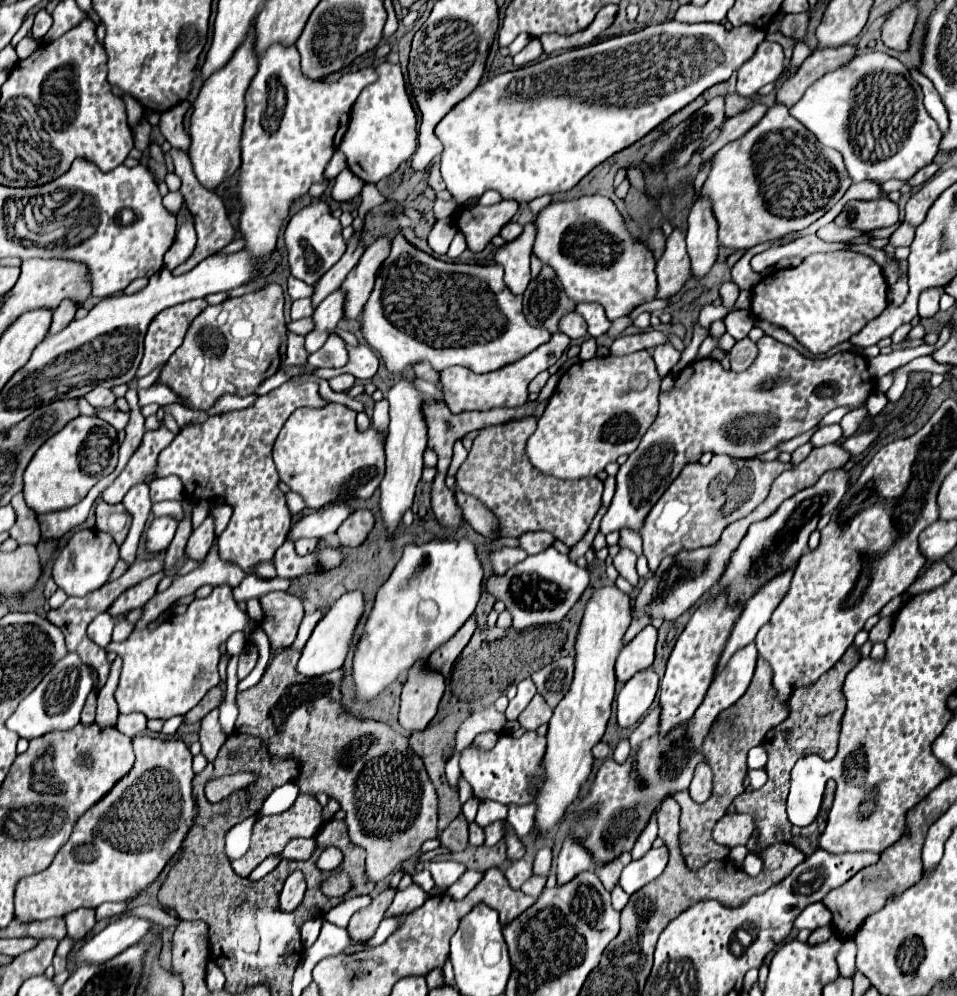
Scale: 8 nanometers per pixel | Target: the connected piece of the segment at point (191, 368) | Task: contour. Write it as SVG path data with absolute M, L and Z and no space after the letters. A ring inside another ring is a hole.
M270 284L260 292L246 294L240 298L228 298L218 306L208 306L188 328L184 344L170 356L164 370L160 372L158 384L170 386L176 394L188 398L194 410L208 410L216 398L226 392L248 396L254 388L278 372L280 354L278 346L286 340L286 320L284 320L284 294L278 284Z

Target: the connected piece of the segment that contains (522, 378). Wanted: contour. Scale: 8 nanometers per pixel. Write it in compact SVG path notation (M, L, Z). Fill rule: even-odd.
M556 332L552 334L552 340L544 346L540 346L536 352L524 356L516 364L508 364L506 368L500 368L496 372L488 374L474 374L472 370L464 366L452 366L440 372L440 384L444 390L444 404L450 408L452 414L460 412L472 412L472 410L492 410L492 408L512 408L522 406L528 400L528 384L542 372L548 370L552 364L558 362L562 352L568 348L570 340L568 336Z

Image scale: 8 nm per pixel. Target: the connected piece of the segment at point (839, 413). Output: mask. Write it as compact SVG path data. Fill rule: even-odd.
M845 406L837 407L834 410L831 410L828 414L826 414L826 418L821 420L818 424L819 427L839 423L845 414L851 411L851 408Z

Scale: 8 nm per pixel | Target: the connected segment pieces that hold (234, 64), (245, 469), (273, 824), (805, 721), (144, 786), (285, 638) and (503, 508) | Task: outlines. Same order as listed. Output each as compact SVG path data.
M254 28L248 30L244 42L232 54L232 60L218 72L214 72L202 86L196 102L194 112L190 118L190 160L200 184L208 190L214 190L224 178L232 176L240 168L240 138L242 138L242 124L244 124L244 94L246 88L256 74L258 58L254 52Z
M286 382L280 388L258 396L258 402L254 406L238 410L238 412L226 412L220 416L212 416L206 422L192 424L180 430L180 434L172 440L168 448L164 448L158 456L158 466L154 470L154 478L164 478L164 476L178 476L184 486L184 498L192 504L198 504L200 500L216 500L222 498L224 504L232 506L234 514L230 518L228 528L220 534L218 538L218 548L220 548L220 558L222 560L232 560L234 564L240 564L240 568L252 568L252 564L258 564L260 560L272 560L276 550L282 546L286 540L290 526L292 526L292 514L286 506L286 494L280 492L278 488L278 472L272 462L272 444L288 420L288 416L302 408L324 408L328 400L324 400L318 392L316 382Z
M300 794L296 798L296 802L282 814L278 816L264 816L258 818L254 822L252 828L252 836L250 842L250 848L242 858L238 860L230 860L230 866L232 870L242 876L242 878L248 878L250 872L268 856L275 854L281 854L284 850L284 846L292 840L292 838L314 838L316 832L320 830L322 826L322 806L316 802L314 796L308 796L308 794Z
M850 646L842 660L830 668L824 676L820 676L814 684L798 688L792 698L790 698L790 716L778 724L772 732L768 732L764 740L764 748L768 752L768 782L750 792L742 792L736 796L734 806L736 812L746 812L754 818L756 828L760 830L760 846L770 846L774 842L790 842L798 850L802 850L806 856L810 856L818 848L818 836L820 836L820 826L814 822L806 828L796 828L790 824L786 816L786 794L790 786L790 770L796 764L800 756L808 754L818 754L824 760L832 760L838 748L838 734L840 734L840 722L844 716L846 700L842 694L842 684L846 674L860 662L860 652L856 646Z
M136 736L132 740L136 762L132 770L86 814L74 824L70 840L60 848L54 862L38 874L26 876L16 884L14 916L18 922L34 922L46 918L62 918L72 910L98 908L104 902L126 902L140 896L168 860L182 850L182 842L194 824L196 802L192 796L192 754L180 740L158 740L152 736Z
M268 592L258 600L264 612L264 620L258 626L266 632L272 652L288 648L296 640L304 616L302 600L288 592Z
M534 418L508 422L480 430L474 446L456 472L462 492L476 496L504 524L504 536L522 536L526 532L546 530L566 546L574 546L588 530L602 498L602 482L598 478L560 480L534 468L526 454L526 442L536 430Z

